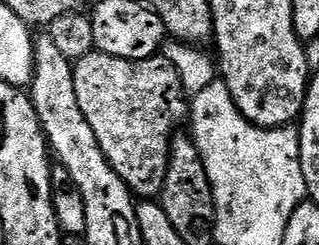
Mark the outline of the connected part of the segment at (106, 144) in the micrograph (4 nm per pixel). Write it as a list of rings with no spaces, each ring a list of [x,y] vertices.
[[[91,51],[85,57],[81,57],[74,64],[75,76],[73,77],[73,85],[77,89],[77,102],[81,112],[84,113],[85,119],[89,121],[89,128],[96,133],[97,141],[100,143],[101,149],[104,151],[104,156],[107,158],[110,165],[117,174],[124,179],[131,191],[140,199],[153,200],[160,194],[163,188],[164,179],[167,173],[168,156],[164,154],[165,148],[168,146],[169,140],[179,131],[178,127],[188,122],[189,119],[189,99],[185,94],[185,88],[181,83],[181,77],[177,73],[177,69],[173,69],[173,65],[167,59],[164,59],[162,54],[152,55],[149,59],[122,59],[121,57],[113,57],[107,55],[104,51]]]

